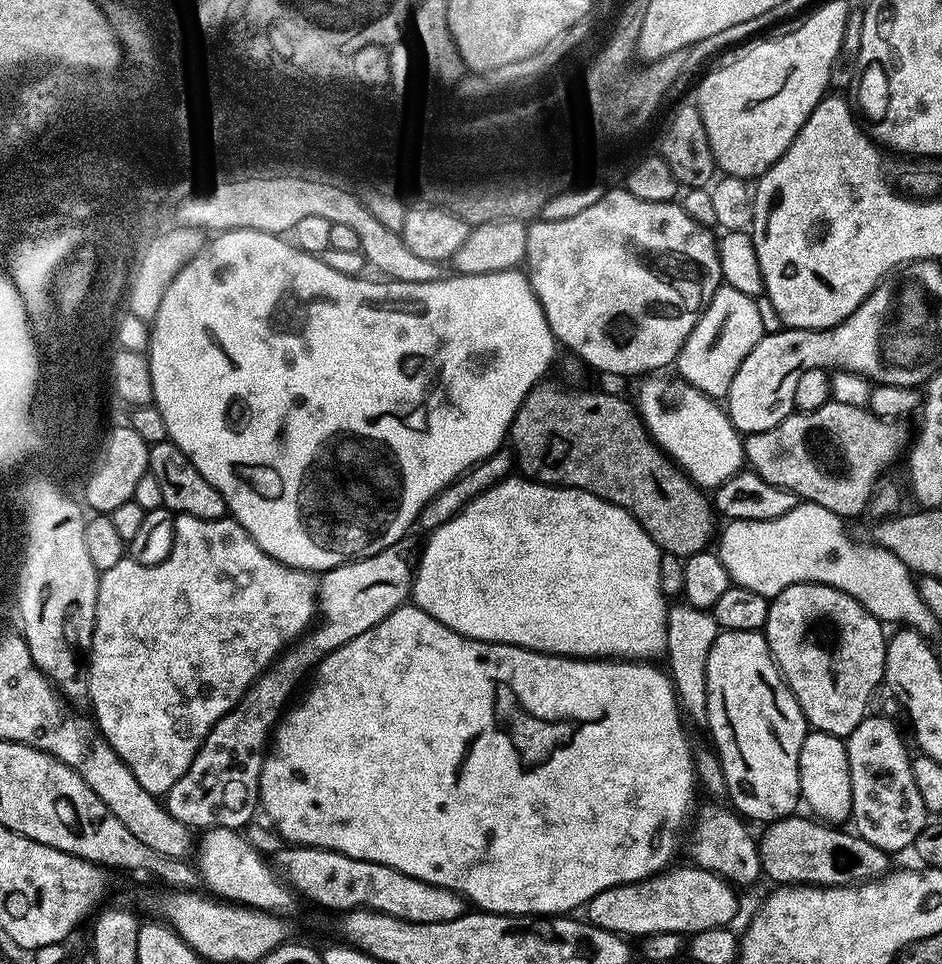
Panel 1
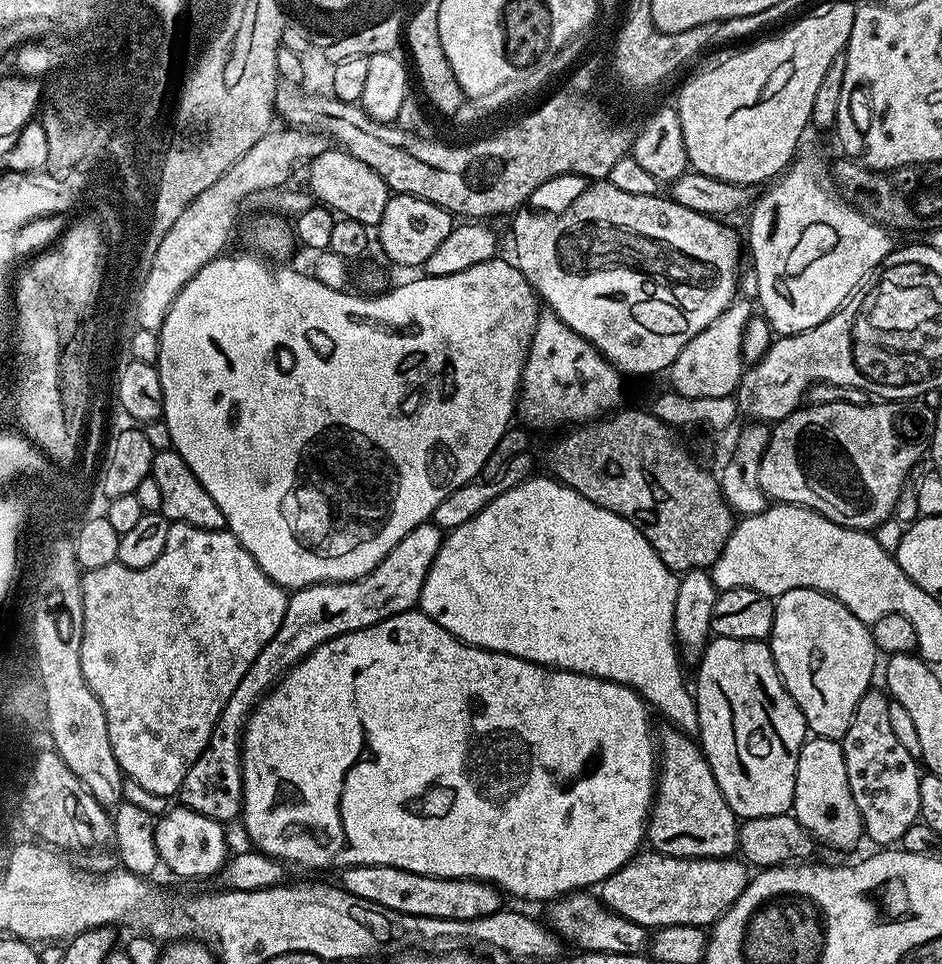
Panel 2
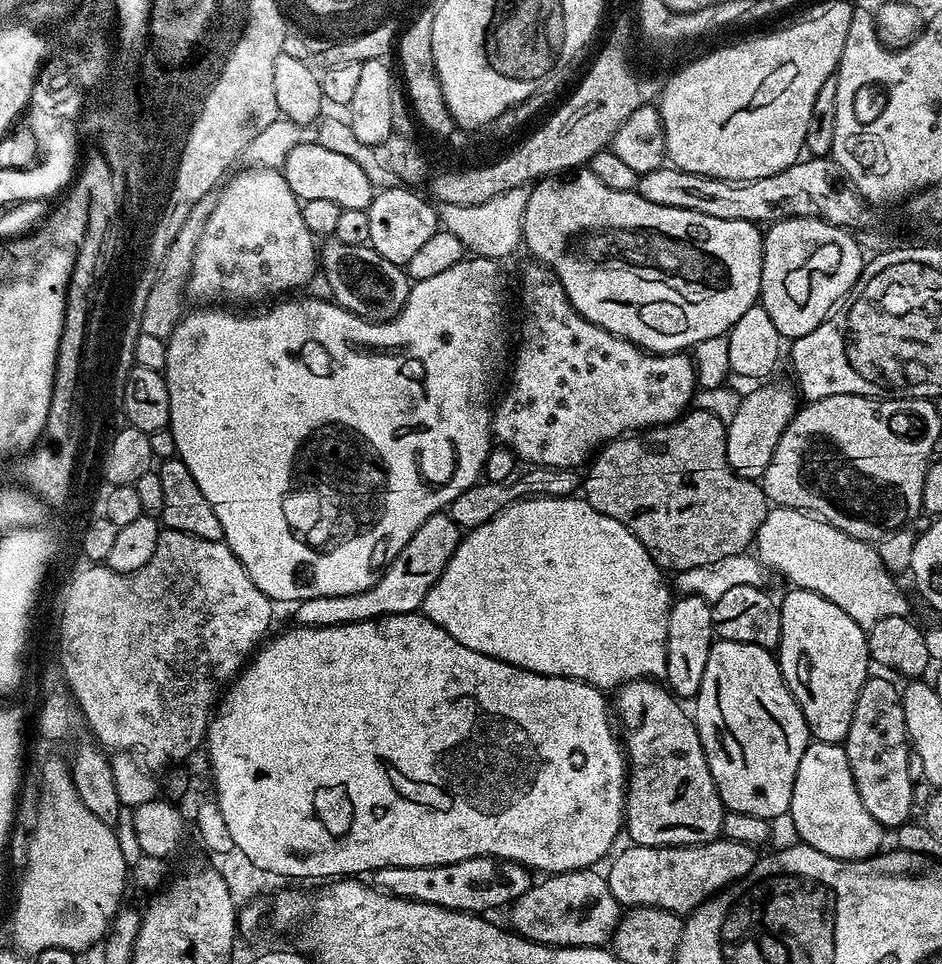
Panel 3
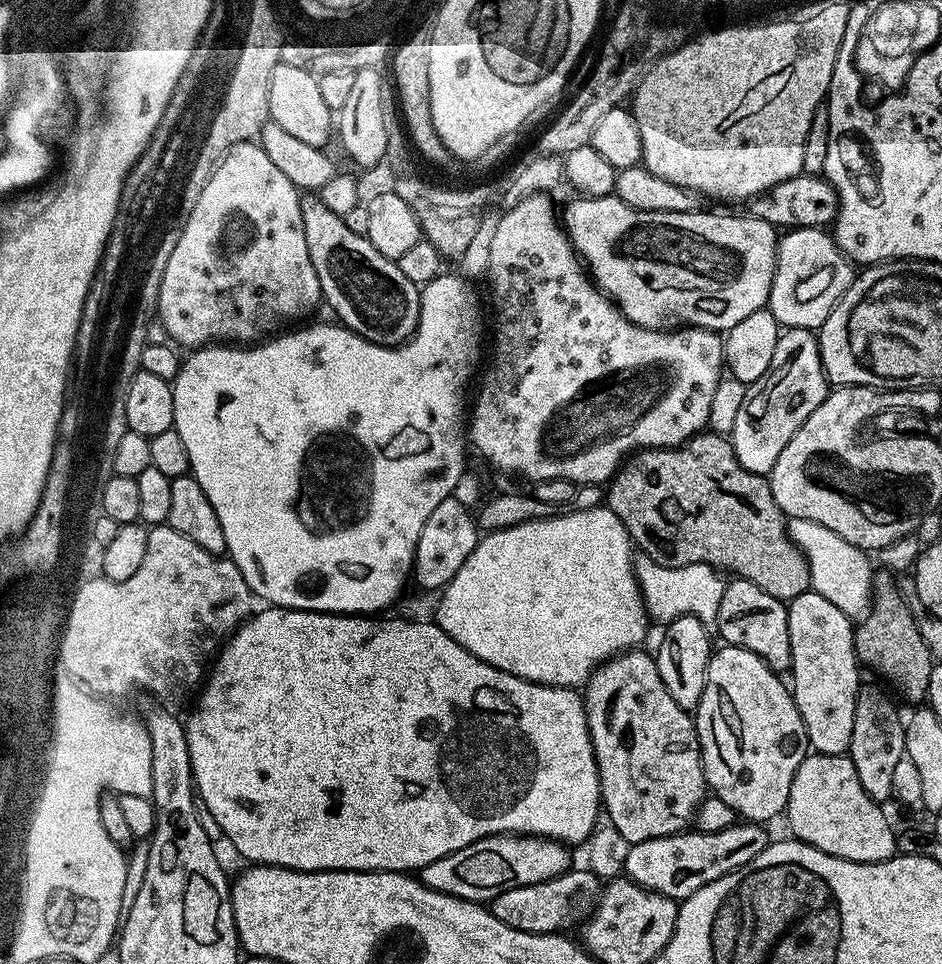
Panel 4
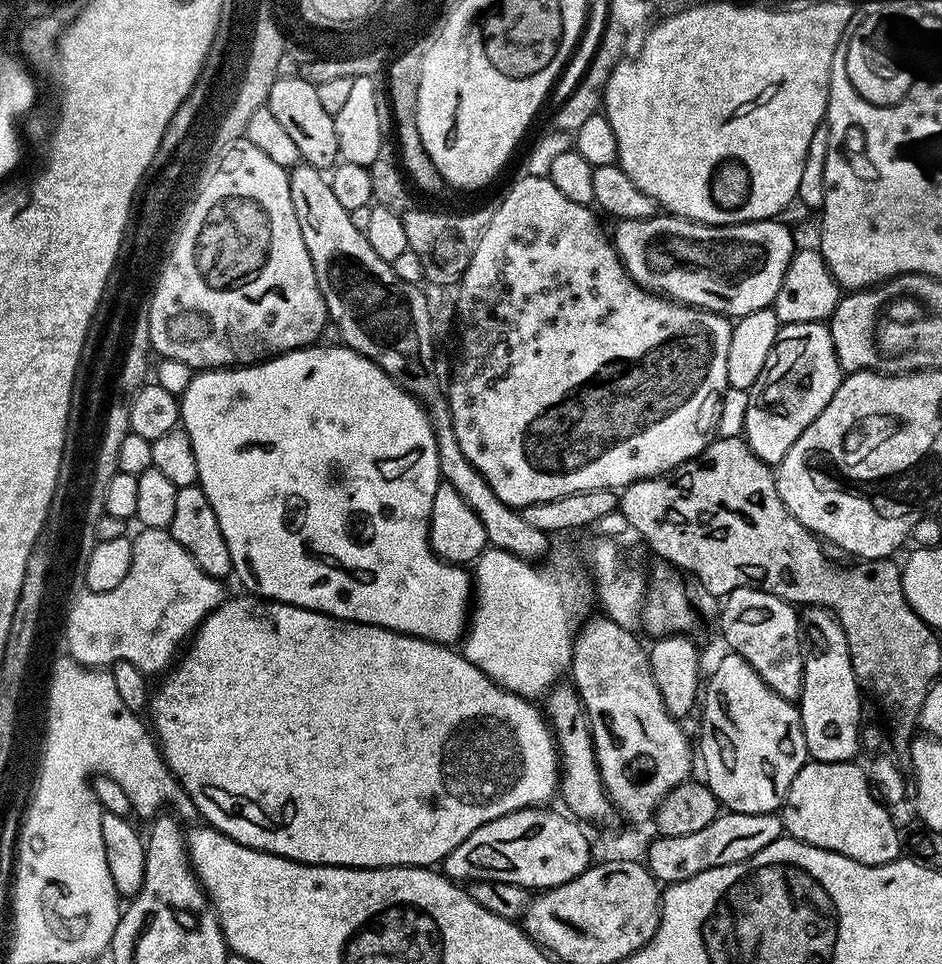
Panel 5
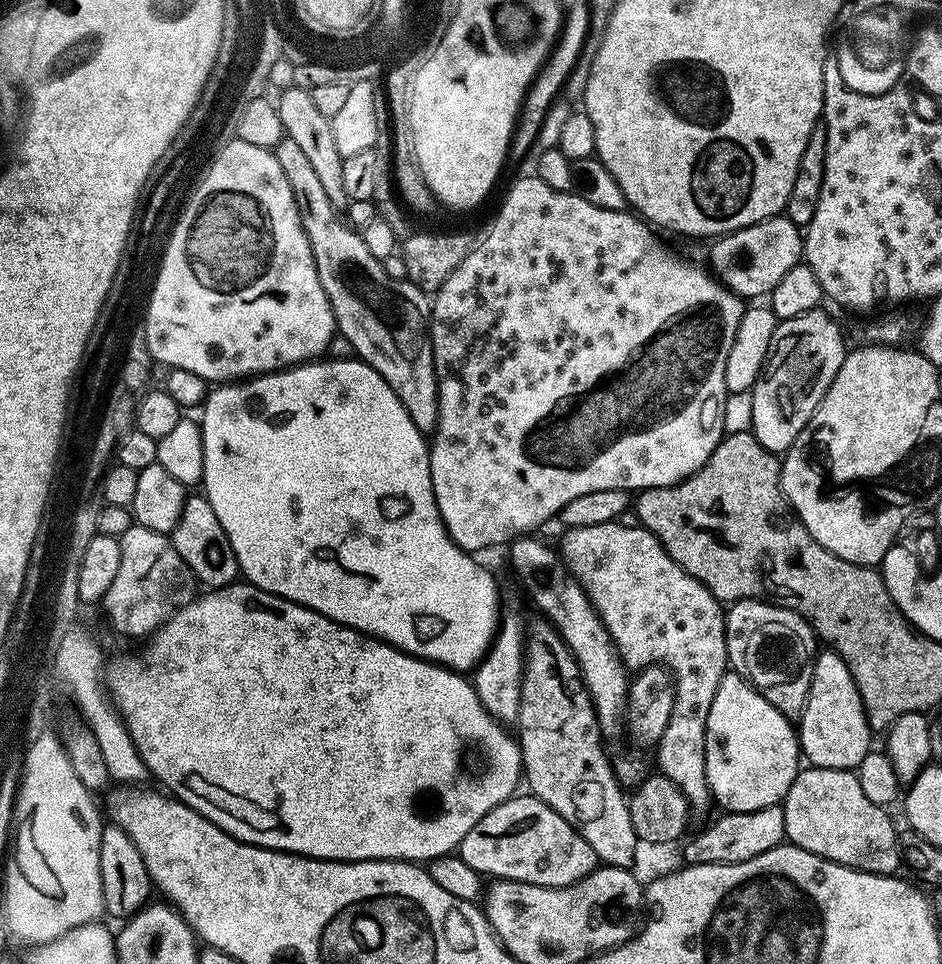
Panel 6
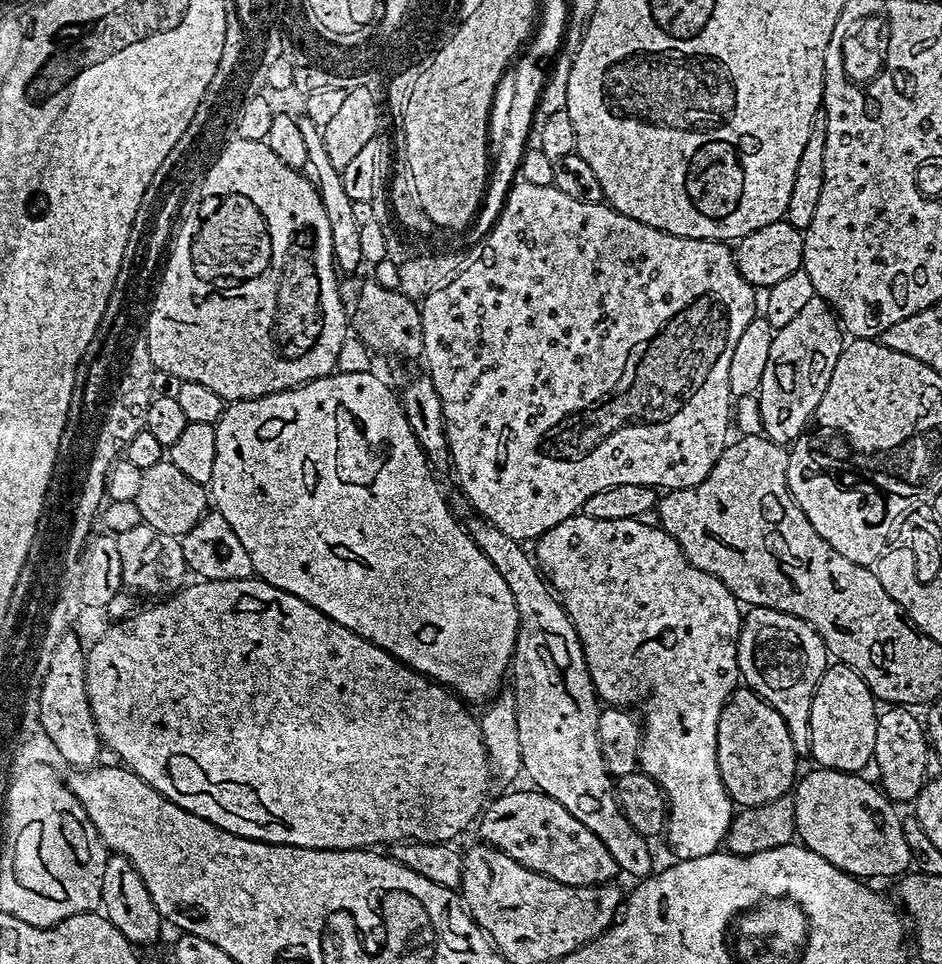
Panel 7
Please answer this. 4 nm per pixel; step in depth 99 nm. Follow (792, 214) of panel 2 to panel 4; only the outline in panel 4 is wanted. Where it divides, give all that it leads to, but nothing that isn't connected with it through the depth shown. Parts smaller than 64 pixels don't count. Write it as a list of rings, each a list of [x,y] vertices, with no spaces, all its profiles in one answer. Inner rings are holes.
[[[793,228],[785,231],[776,245],[776,269],[766,308],[785,329],[819,330],[853,279],[852,261],[825,229]]]

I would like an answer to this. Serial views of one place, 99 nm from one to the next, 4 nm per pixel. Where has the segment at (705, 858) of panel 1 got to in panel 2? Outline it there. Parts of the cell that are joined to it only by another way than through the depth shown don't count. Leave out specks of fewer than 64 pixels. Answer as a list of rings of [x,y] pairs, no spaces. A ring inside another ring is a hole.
[[[665,727],[665,732],[658,736],[658,748],[662,753],[662,763],[658,768],[656,777],[656,794],[652,802],[652,811],[648,814],[648,826],[646,829],[646,840],[655,851],[666,854],[667,856],[685,856],[686,858],[722,858],[723,856],[733,855],[737,851],[736,843],[738,842],[738,830],[740,829],[738,817],[734,810],[730,810],[730,806],[726,802],[726,798],[722,794],[722,790],[718,786],[718,782],[714,778],[714,774],[708,765],[708,758],[704,755],[699,743],[693,737],[686,736],[682,732],[676,731],[675,728]]]

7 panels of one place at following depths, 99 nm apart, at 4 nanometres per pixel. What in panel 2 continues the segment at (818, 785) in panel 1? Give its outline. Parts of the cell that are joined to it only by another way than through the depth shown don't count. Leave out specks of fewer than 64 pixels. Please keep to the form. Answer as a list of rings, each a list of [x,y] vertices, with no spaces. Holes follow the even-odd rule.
[[[825,736],[805,739],[796,756],[796,781],[790,812],[821,845],[852,848],[860,838],[862,840],[865,835],[863,820],[851,794],[843,750],[837,741],[827,740]]]

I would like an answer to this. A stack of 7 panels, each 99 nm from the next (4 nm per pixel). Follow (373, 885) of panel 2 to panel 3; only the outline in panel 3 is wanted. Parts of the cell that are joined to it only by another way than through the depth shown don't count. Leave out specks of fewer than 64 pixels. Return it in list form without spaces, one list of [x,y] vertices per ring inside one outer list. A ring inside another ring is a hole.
[[[475,856],[462,862],[434,866],[377,868],[374,873],[375,887],[382,892],[389,892],[391,896],[473,914],[484,914],[487,908],[500,908],[503,904],[504,907],[511,905],[513,900],[526,894],[533,883],[534,876],[529,869],[512,860],[497,860],[494,856]]]

